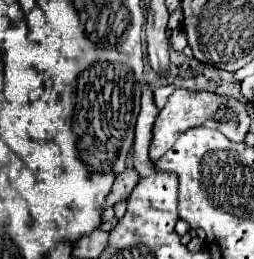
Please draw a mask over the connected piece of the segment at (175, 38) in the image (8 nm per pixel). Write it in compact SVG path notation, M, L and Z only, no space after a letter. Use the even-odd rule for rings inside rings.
M174 28L172 30L172 36L170 36L170 42L172 42L172 48L176 50L176 52L182 52L184 48L186 48L186 34L184 34L184 30L182 28Z

